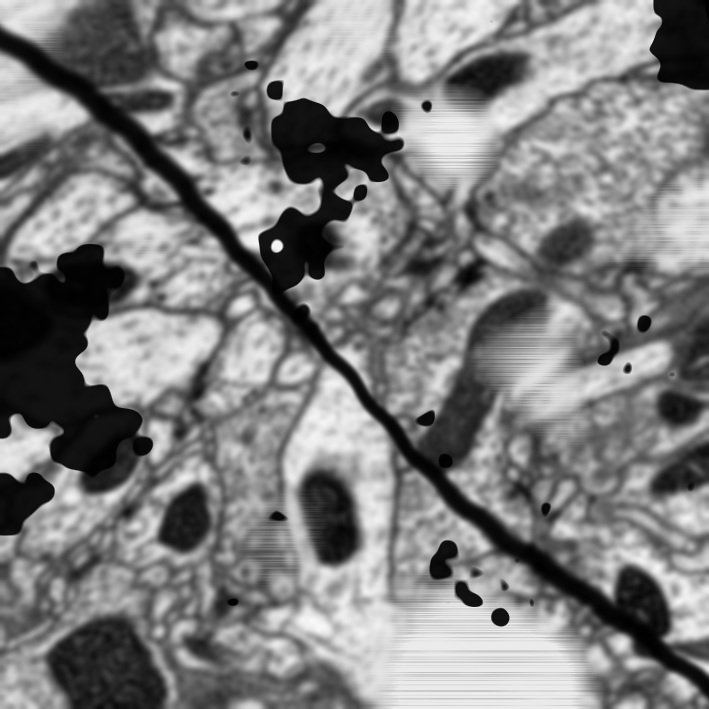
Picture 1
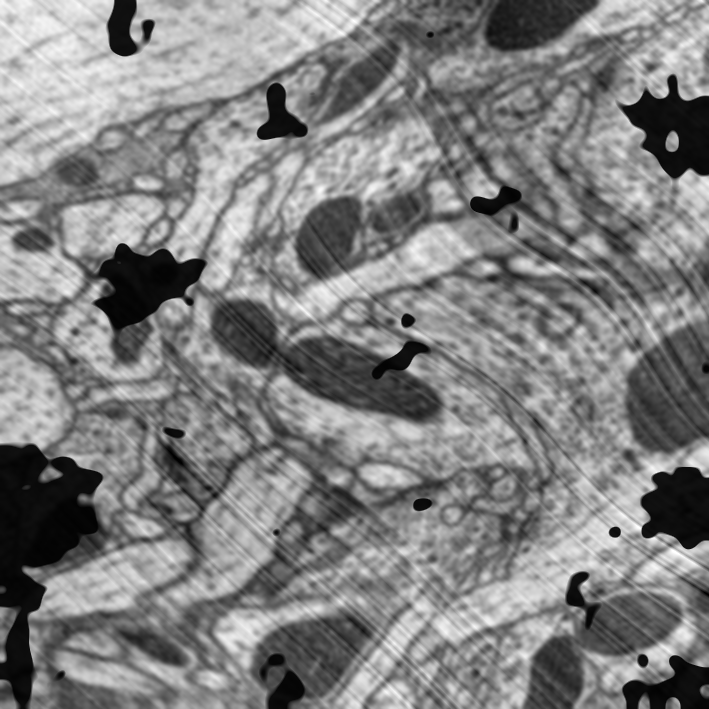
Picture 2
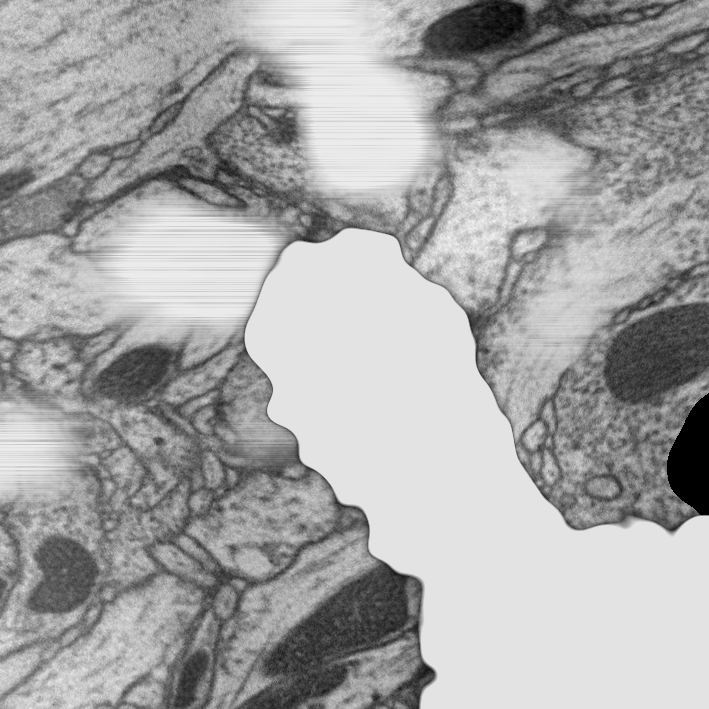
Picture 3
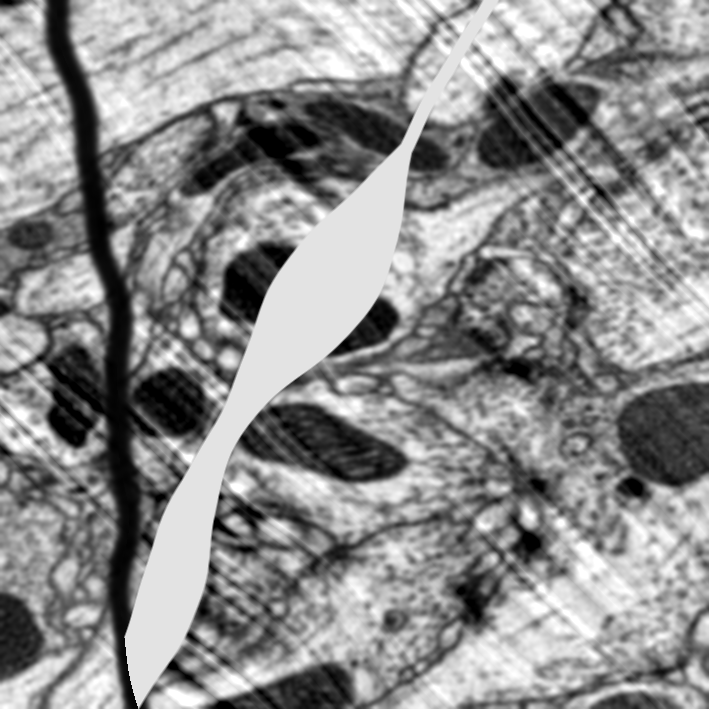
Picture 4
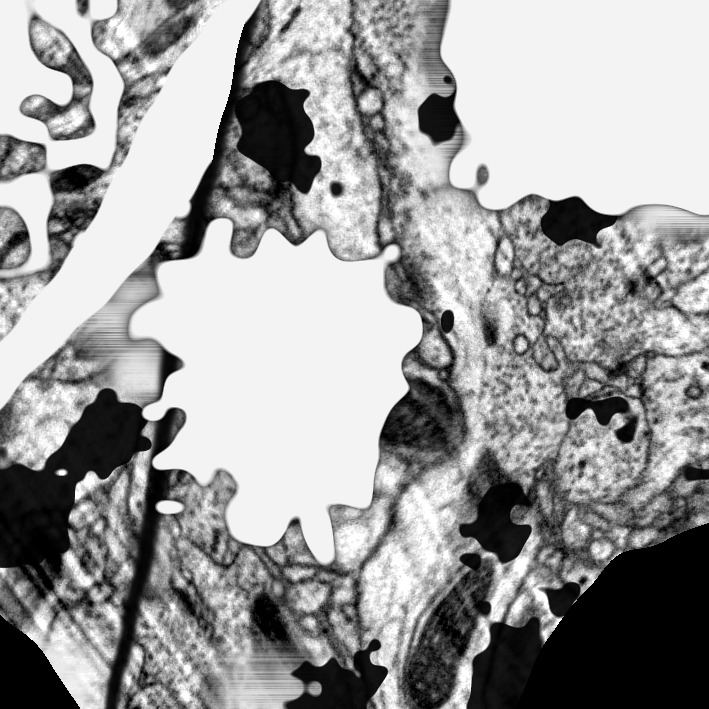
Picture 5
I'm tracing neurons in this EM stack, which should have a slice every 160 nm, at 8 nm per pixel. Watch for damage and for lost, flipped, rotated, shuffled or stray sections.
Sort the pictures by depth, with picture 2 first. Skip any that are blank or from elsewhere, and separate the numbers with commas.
2, 4, 3, 5, 1

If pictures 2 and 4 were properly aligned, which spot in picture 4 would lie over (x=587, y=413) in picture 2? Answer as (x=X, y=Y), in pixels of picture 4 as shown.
(x=580, y=450)

